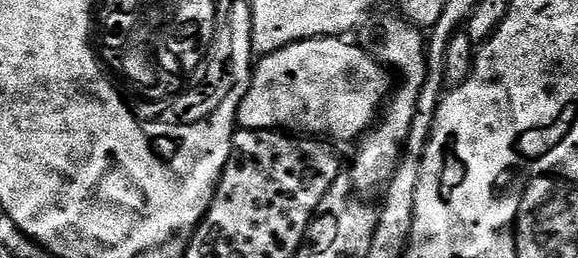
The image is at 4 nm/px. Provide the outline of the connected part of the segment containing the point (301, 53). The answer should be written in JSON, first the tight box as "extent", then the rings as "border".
{"extent":[237,36,392,142],"border":[[[343,36],[333,38],[306,38],[291,42],[272,54],[262,55],[255,70],[250,71],[251,83],[242,91],[237,109],[237,122],[245,130],[277,130],[302,132],[307,136],[322,136],[327,140],[340,138],[347,142],[367,133],[369,127],[380,117],[389,95],[392,93],[392,75],[388,67],[368,54],[362,46]]]}

